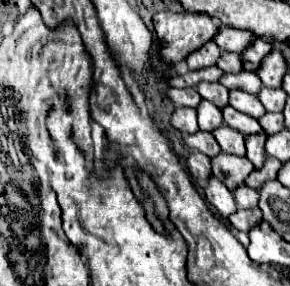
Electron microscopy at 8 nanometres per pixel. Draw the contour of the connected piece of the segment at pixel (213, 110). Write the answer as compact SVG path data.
M200 101L196 111L198 111L198 127L202 131L216 129L216 127L220 127L224 123L222 117L220 117L220 109L216 105L212 105L210 101Z

